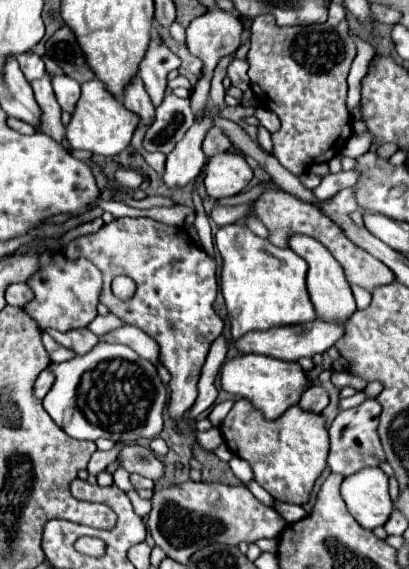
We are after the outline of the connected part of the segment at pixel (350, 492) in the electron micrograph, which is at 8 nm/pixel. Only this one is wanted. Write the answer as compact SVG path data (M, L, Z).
M379 467L361 469L359 473L345 477L341 485L341 495L347 503L349 513L365 529L375 529L383 525L393 511L389 481Z

